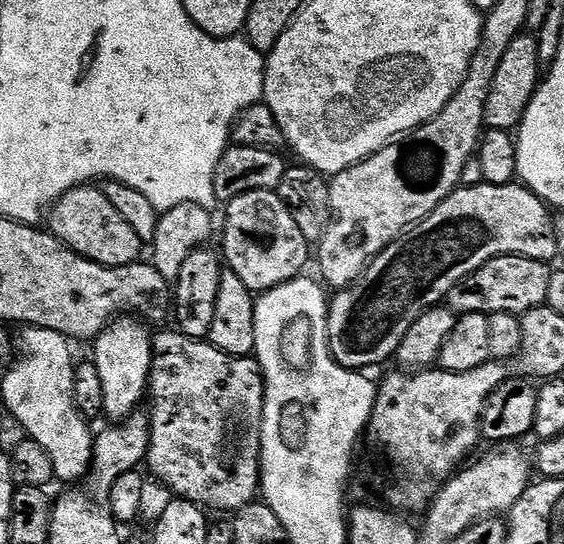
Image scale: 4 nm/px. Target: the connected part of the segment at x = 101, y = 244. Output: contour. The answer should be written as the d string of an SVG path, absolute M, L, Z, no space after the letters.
M95 185L75 186L70 192L63 194L50 211L50 222L51 218L50 233L63 246L69 246L75 254L94 264L111 268L141 261L142 243L134 233L134 228L126 224L126 219L114 209L114 204L106 200L103 189Z

